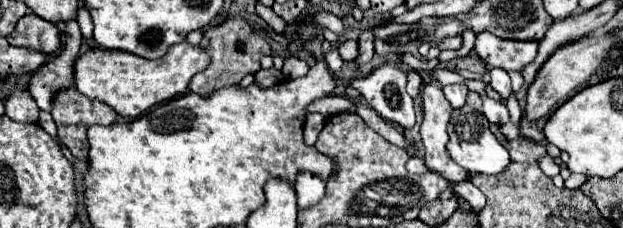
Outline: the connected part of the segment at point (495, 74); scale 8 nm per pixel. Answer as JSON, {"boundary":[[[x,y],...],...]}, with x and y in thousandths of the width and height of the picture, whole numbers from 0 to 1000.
{"boundary":[[[787,303],[787,373],[793,399],[799,399],[806,417],[806,434],[812,443],[815,417],[822,408],[822,382],[819,382],[819,329],[806,303]]]}

